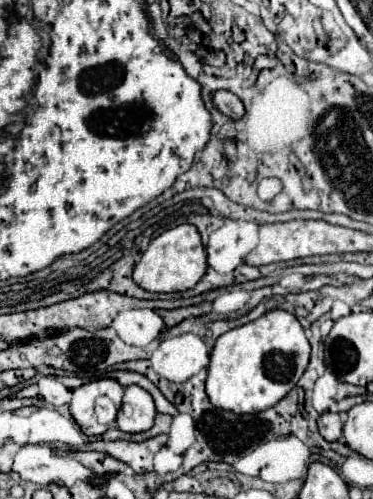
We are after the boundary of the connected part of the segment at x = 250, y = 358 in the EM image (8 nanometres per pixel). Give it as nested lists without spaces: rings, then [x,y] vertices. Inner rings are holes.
[[[273,309],[263,317],[223,333],[211,351],[207,367],[205,391],[217,409],[227,409],[239,415],[261,413],[277,405],[301,379],[309,363],[311,345],[297,317]]]

